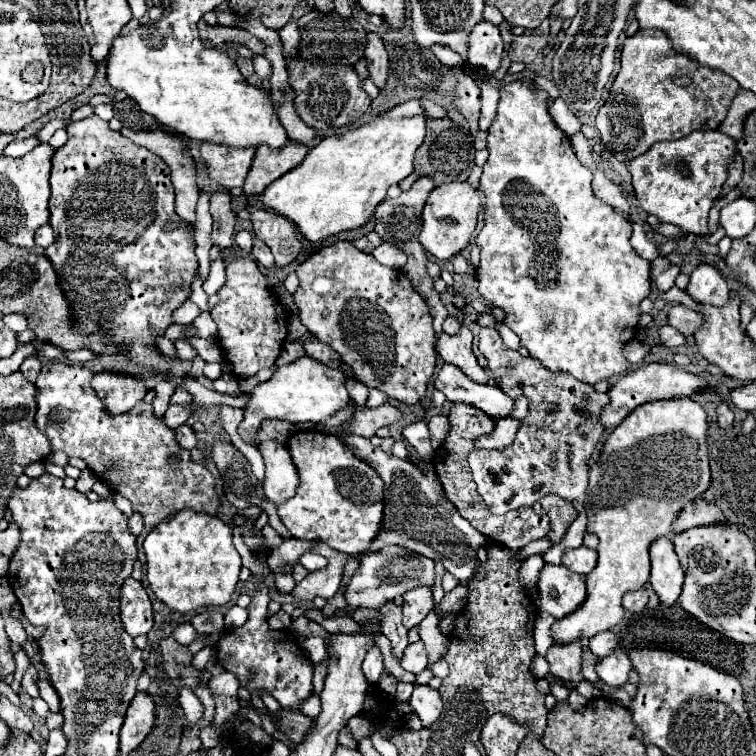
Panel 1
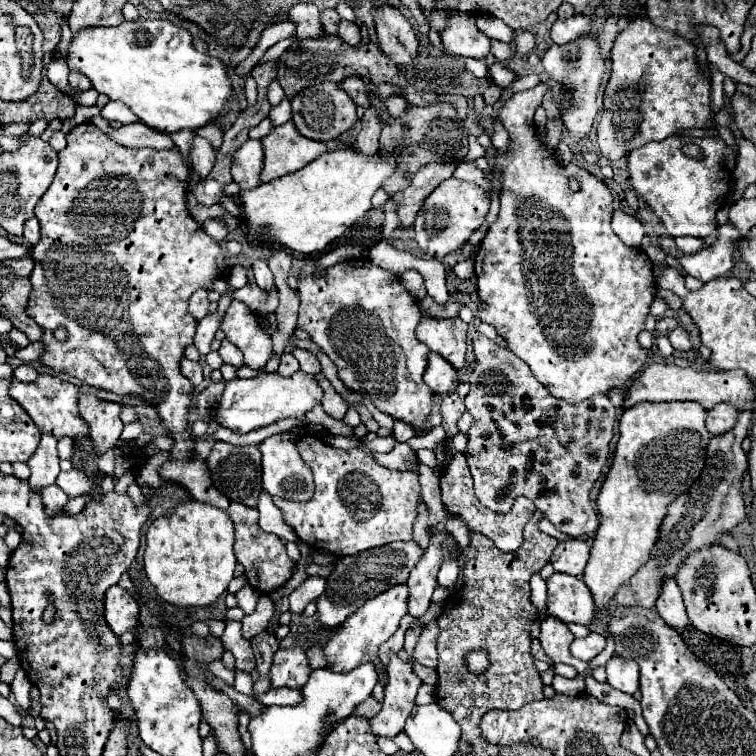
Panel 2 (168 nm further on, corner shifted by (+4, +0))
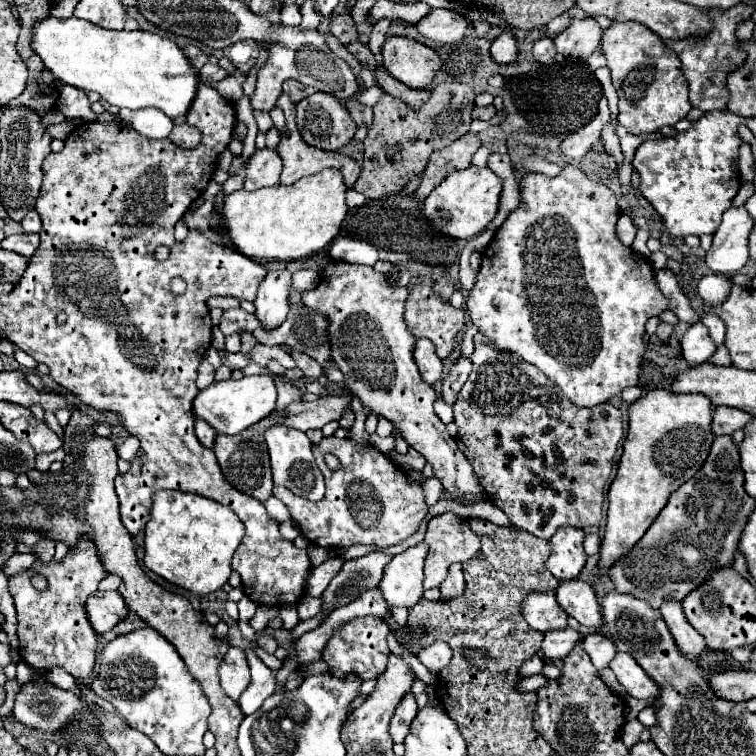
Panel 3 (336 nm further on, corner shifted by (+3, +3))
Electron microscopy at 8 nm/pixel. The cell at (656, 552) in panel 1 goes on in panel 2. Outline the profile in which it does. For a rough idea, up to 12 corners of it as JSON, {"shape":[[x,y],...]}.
{"shape":[[675,580],[663,584],[655,610],[673,630],[685,632],[691,620]]}

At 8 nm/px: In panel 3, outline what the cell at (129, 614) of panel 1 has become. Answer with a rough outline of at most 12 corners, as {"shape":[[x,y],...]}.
{"shape":[[98,591],[86,603],[96,633],[114,629],[128,607],[118,591]]}

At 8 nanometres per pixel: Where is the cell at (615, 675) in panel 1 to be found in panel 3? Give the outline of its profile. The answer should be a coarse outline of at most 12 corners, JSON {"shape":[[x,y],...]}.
{"shape":[[630,653],[610,661],[628,695],[650,701],[658,687]]}

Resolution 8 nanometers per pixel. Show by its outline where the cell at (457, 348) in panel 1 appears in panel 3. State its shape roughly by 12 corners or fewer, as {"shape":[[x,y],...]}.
{"shape":[[432,277],[410,291],[408,331],[448,359],[464,311],[432,293]]}

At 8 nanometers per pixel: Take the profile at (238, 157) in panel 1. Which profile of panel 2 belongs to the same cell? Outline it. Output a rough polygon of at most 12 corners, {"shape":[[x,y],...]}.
{"shape":[[247,140],[233,158],[233,180],[261,186],[263,146]]}

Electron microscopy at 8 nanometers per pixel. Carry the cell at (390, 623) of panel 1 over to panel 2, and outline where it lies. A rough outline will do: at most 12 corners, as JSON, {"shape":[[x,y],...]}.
{"shape":[[391,656],[377,736],[403,730],[421,682],[411,662]]}

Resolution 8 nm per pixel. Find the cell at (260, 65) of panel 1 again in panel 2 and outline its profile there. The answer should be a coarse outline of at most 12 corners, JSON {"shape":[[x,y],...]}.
{"shape":[[277,80],[269,86],[269,102],[271,106],[277,106],[283,98],[285,92],[279,86]]}

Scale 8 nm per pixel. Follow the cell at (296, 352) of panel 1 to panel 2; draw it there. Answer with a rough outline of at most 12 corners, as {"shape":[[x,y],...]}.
{"shape":[[283,354],[277,372],[293,376],[299,370],[293,354]]}

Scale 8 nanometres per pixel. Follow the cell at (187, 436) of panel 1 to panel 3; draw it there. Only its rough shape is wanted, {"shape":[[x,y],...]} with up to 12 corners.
{"shape":[[126,437],[118,445],[118,457],[134,461],[140,453],[140,441]]}

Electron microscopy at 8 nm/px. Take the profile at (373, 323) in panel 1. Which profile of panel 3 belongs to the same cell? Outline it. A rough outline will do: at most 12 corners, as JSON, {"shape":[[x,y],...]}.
{"shape":[[330,263],[302,303],[328,321],[344,389],[446,491],[486,499],[420,377],[406,287]]}

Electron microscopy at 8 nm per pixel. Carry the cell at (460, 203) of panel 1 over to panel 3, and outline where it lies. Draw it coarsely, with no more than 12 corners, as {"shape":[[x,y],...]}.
{"shape":[[454,171],[424,199],[436,231],[468,241],[494,219],[502,179]]}

